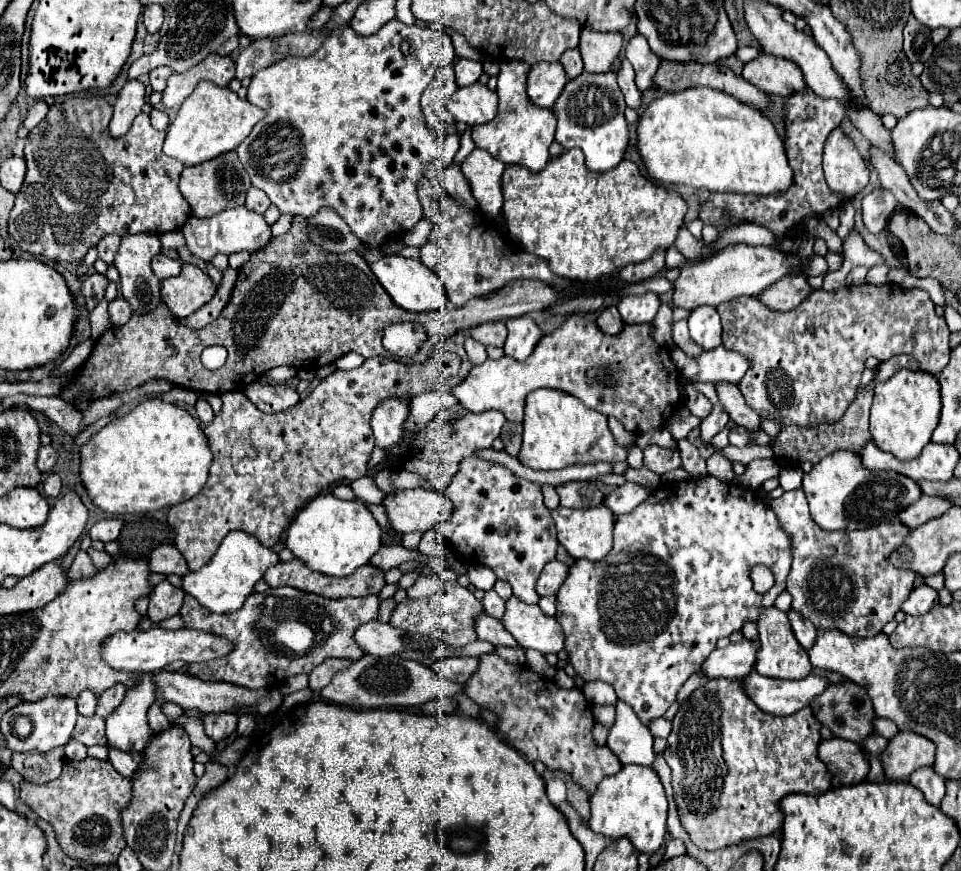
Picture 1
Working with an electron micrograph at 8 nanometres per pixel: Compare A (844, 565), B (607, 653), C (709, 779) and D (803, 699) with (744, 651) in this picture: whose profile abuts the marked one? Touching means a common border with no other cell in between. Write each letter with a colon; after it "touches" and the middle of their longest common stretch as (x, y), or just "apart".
A: apart
B: touches (706, 658)
C: touches (723, 678)
D: touches (747, 674)

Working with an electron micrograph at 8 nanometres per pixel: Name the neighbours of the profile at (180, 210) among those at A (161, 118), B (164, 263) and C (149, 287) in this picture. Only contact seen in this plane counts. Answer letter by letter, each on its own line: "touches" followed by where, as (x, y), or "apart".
A: touches (154, 126)
B: apart
C: touches (140, 232)

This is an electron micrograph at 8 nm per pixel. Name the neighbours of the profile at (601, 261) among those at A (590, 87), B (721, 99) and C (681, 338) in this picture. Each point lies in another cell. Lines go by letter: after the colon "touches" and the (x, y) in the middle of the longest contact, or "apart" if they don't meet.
A: touches (587, 166)
B: touches (658, 182)
C: apart

